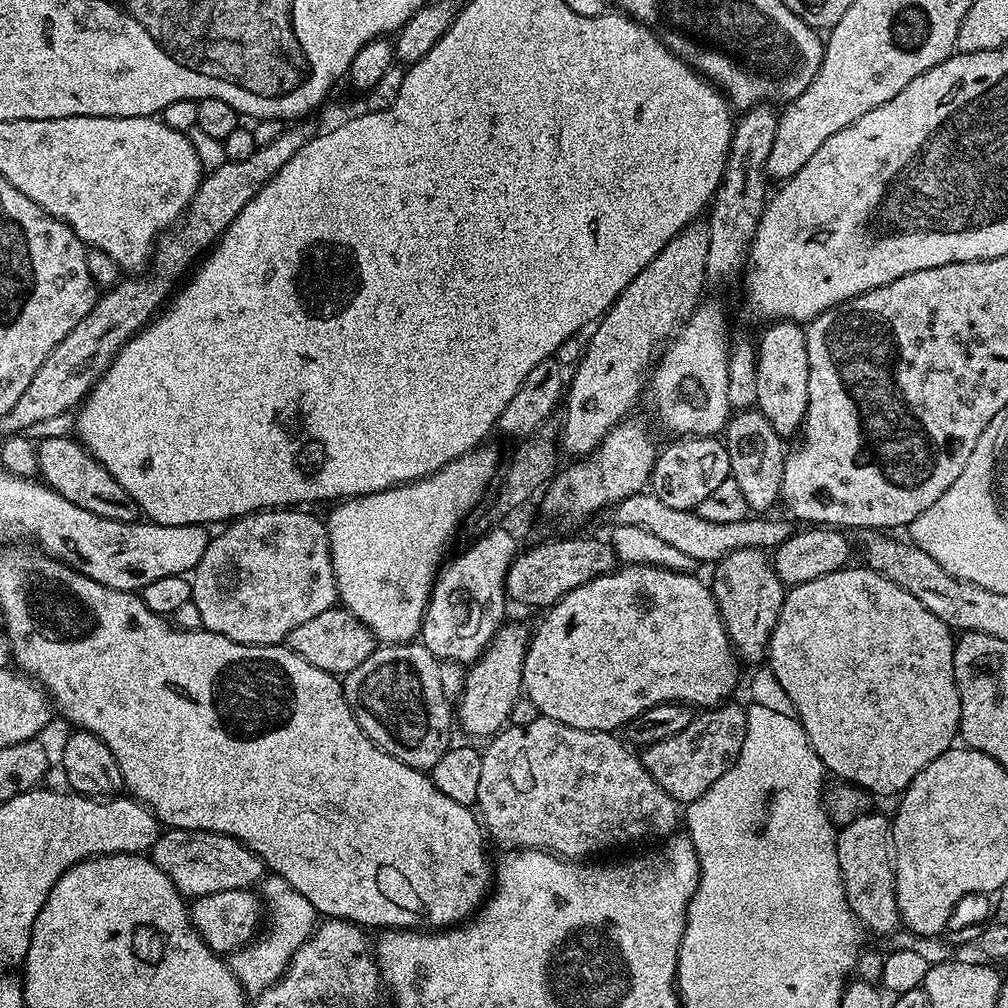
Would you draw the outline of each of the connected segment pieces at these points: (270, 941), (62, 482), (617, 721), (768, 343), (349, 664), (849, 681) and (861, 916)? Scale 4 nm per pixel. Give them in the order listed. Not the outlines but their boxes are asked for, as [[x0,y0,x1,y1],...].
[[231,874,318,994],[36,436,142,523],[523,564,741,732],[756,320,810,438],[286,606,378,678],[766,567,960,797],[837,811,901,937]]

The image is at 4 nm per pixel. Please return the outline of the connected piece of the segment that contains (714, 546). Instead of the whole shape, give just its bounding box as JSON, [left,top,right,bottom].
[614,491,796,564]

